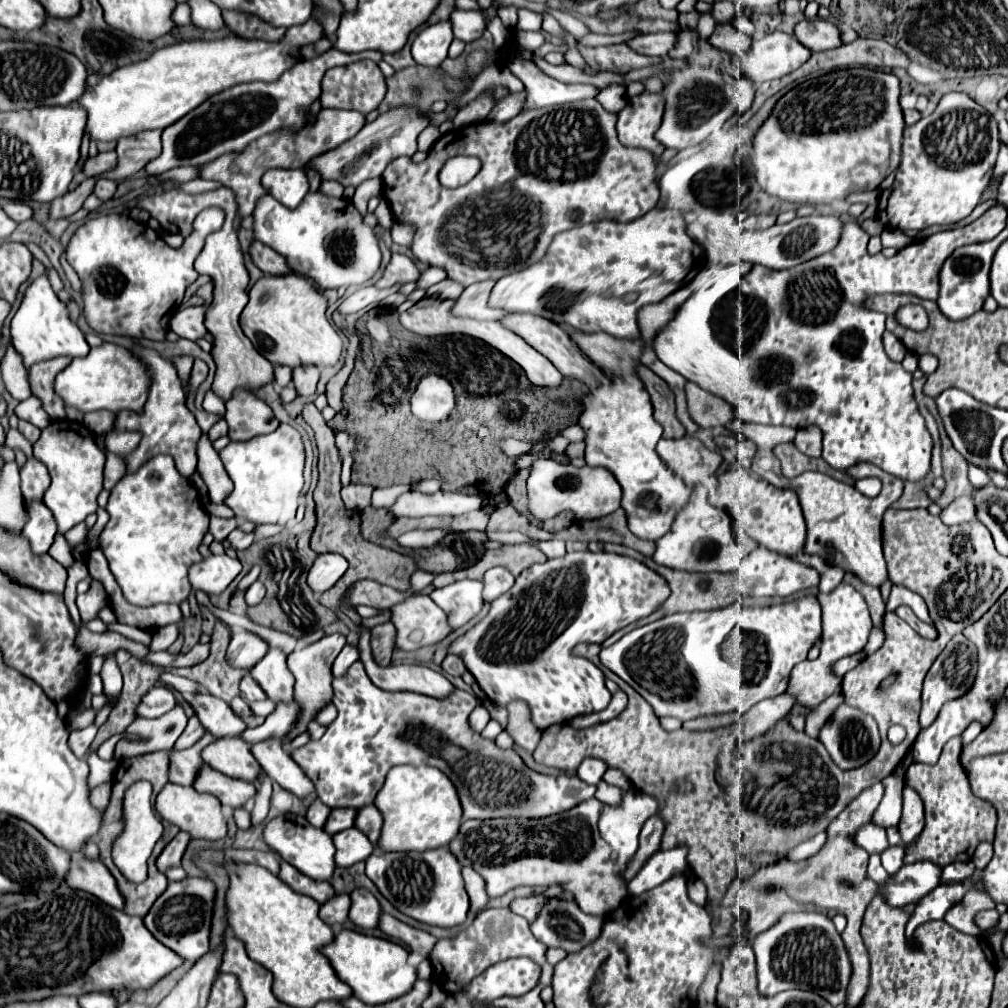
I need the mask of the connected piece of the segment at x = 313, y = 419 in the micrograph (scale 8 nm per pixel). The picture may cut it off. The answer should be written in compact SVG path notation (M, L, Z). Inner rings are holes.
M307 404L303 408L303 420L313 428L315 432L315 442L317 442L317 450L319 450L319 482L317 482L317 488L313 492L313 498L315 498L315 504L317 504L317 528L313 532L313 540L311 540L311 548L321 554L321 550L325 552L335 552L335 554L341 554L343 558L347 558L349 562L349 570L345 572L343 576L343 588L331 588L327 592L323 592L319 596L319 600L323 602L323 606L335 610L339 608L339 598L341 594L355 582L359 580L377 580L381 584L387 584L399 592L407 592L411 588L411 574L417 570L417 562L411 558L411 556L403 556L399 552L393 552L393 550L387 550L383 546L377 546L377 544L369 544L363 536L361 536L361 522L359 522L359 514L353 514L353 510L347 512L341 496L339 496L339 490L341 490L341 460L337 456L337 450L335 450L335 444L333 444L333 430L325 424L321 412L313 406L313 404Z

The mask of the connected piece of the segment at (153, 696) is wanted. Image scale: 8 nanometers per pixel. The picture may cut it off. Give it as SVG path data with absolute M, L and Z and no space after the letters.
M155 686L141 700L141 710L137 710L137 716L147 716L147 718L163 716L165 712L173 710L175 706L177 706L177 700L175 700L173 690L167 686Z

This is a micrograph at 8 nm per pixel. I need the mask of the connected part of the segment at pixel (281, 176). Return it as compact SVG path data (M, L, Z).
M267 170L261 182L287 208L299 206L309 192L309 180L303 170Z

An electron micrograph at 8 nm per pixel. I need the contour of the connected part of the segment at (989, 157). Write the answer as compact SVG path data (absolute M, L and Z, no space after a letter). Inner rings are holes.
M963 92L945 94L931 116L905 128L903 158L893 186L881 196L879 220L887 228L919 232L933 224L945 226L967 218L989 186L997 154L995 118Z

